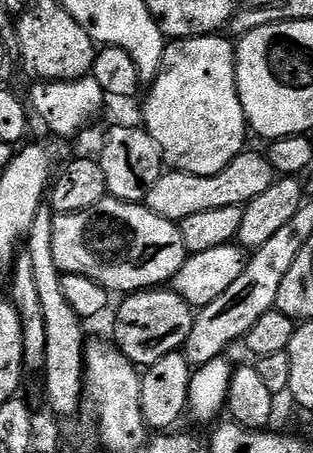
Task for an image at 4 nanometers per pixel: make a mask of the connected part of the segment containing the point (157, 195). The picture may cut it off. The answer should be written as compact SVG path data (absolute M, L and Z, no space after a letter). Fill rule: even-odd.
M243 152L235 156L232 164L228 164L220 172L212 176L196 176L195 174L179 174L166 172L148 192L145 205L152 212L162 214L171 222L183 222L195 212L209 212L212 208L228 208L229 206L241 206L245 208L249 202L256 200L268 192L270 185L276 180L274 169L270 166L263 153L250 154Z

